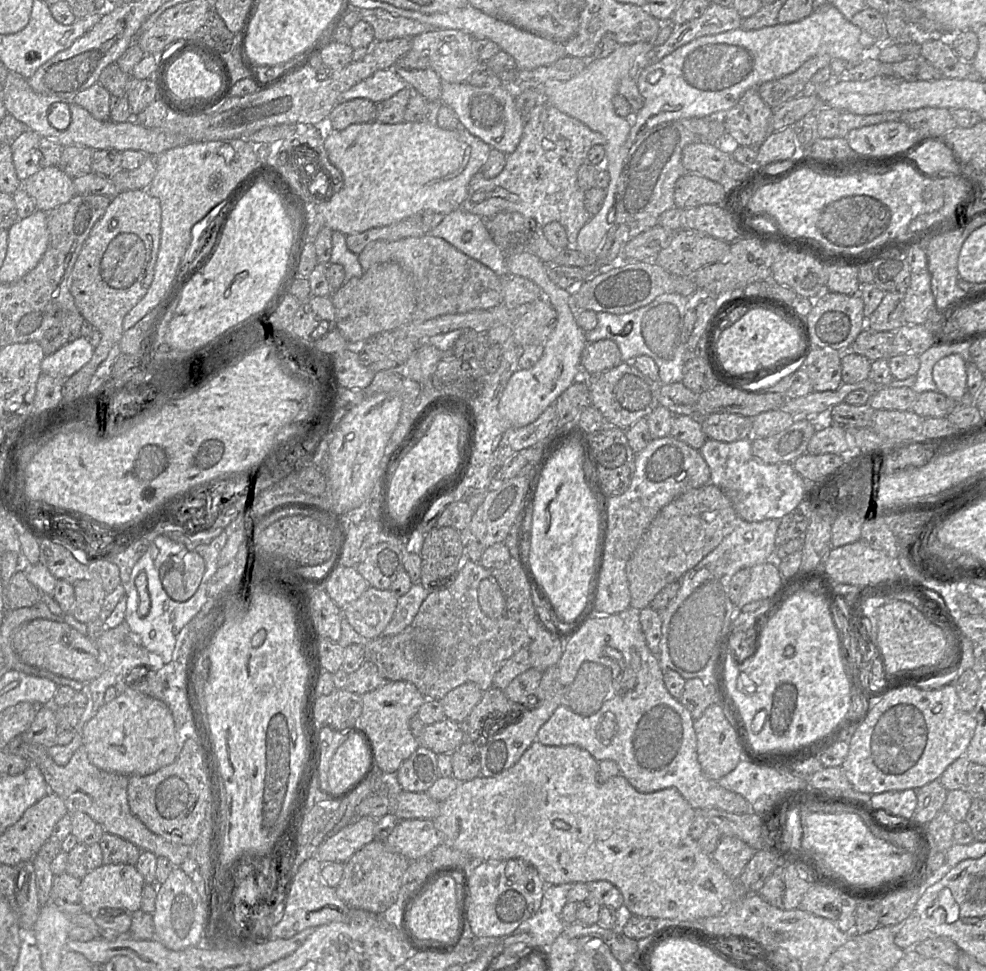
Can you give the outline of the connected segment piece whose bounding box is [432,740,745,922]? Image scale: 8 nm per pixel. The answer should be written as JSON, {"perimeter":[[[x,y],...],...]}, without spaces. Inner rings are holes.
{"perimeter":[[[534,741],[522,754],[520,759],[508,770],[493,776],[477,776],[471,780],[459,782],[457,788],[449,797],[440,803],[439,814],[432,821],[442,835],[442,843],[455,848],[472,858],[474,861],[502,861],[520,859],[532,865],[541,879],[547,885],[573,884],[577,882],[608,881],[613,884],[623,896],[623,912],[627,916],[641,916],[652,919],[670,919],[680,922],[697,922],[722,913],[732,902],[745,892],[740,890],[738,880],[729,877],[705,853],[697,840],[690,835],[690,827],[697,811],[684,799],[675,788],[665,788],[651,793],[638,792],[621,774],[602,779],[599,775],[599,763],[585,749],[575,745],[546,746]]]}

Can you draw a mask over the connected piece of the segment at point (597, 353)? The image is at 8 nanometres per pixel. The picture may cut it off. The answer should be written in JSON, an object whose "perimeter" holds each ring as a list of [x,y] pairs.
{"perimeter":[[[609,339],[587,343],[581,355],[584,375],[593,376],[618,366],[622,362],[617,344]]]}

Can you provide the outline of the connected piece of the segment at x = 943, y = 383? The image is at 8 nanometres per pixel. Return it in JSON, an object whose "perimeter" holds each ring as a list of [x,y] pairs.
{"perimeter":[[[958,354],[940,359],[933,367],[932,377],[938,392],[954,401],[967,400],[968,361]]]}

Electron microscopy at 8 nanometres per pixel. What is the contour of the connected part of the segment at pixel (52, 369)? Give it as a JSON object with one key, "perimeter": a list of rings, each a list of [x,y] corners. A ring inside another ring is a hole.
{"perimeter":[[[78,337],[56,352],[46,355],[41,371],[60,379],[67,379],[81,369],[92,358],[94,347],[85,337]]]}

